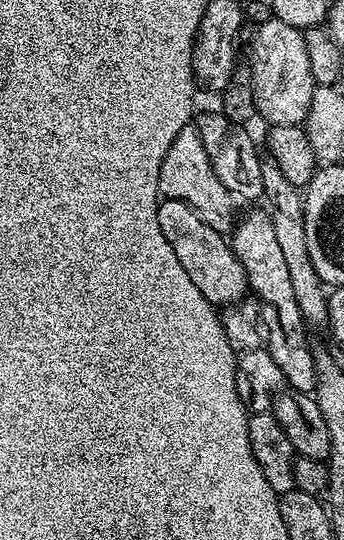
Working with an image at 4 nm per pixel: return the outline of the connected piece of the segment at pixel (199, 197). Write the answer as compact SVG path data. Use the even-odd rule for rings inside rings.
M192 129L179 131L171 145L171 151L163 157L163 167L159 167L159 194L162 198L179 199L192 207L203 222L209 224L215 231L228 234L234 228L233 194L223 187L219 175L211 167L211 159L205 158L204 149Z

